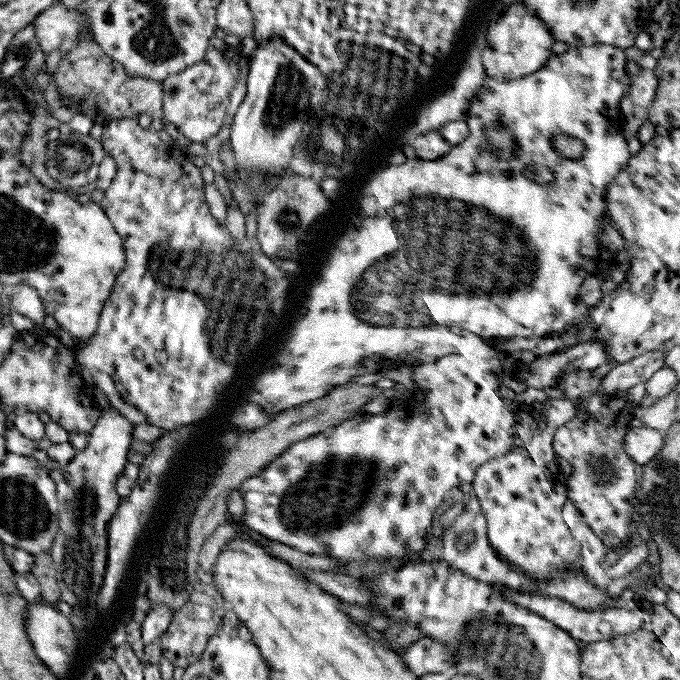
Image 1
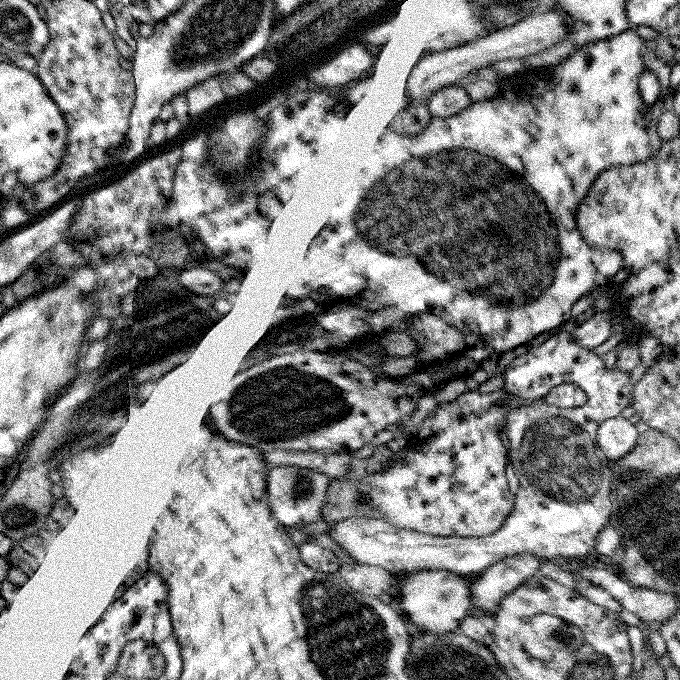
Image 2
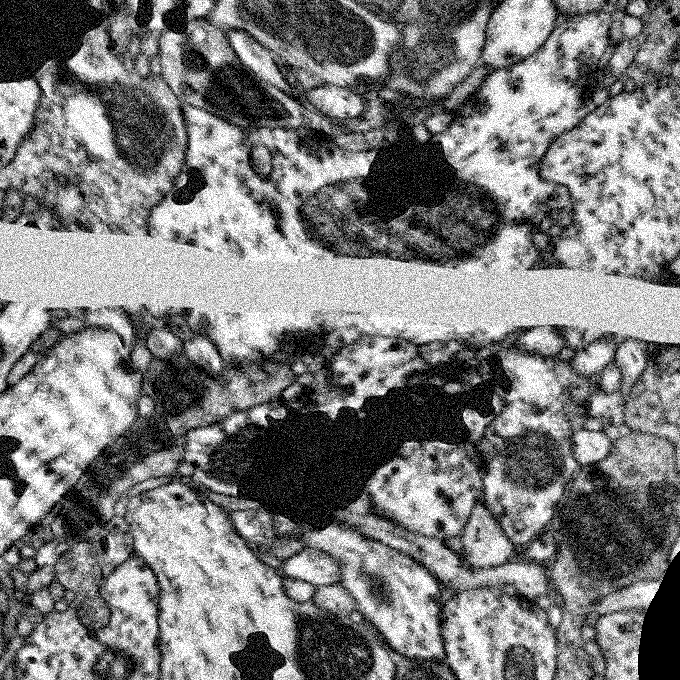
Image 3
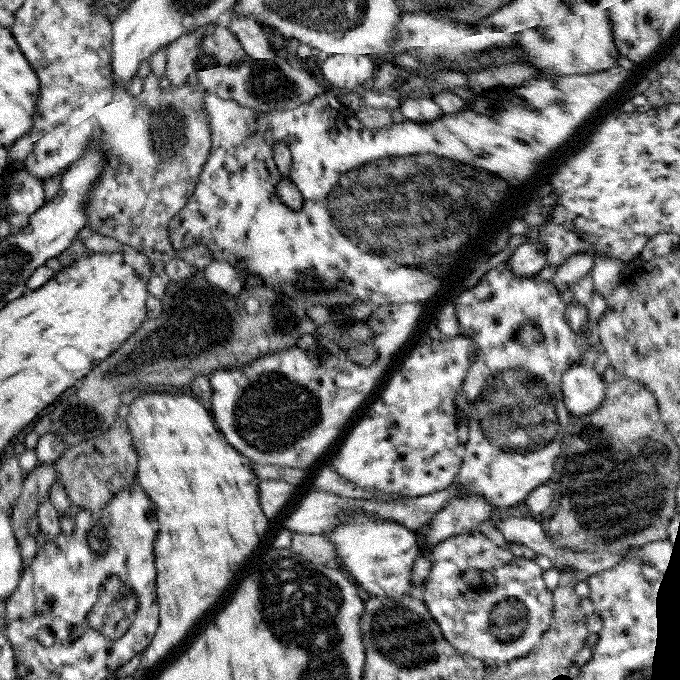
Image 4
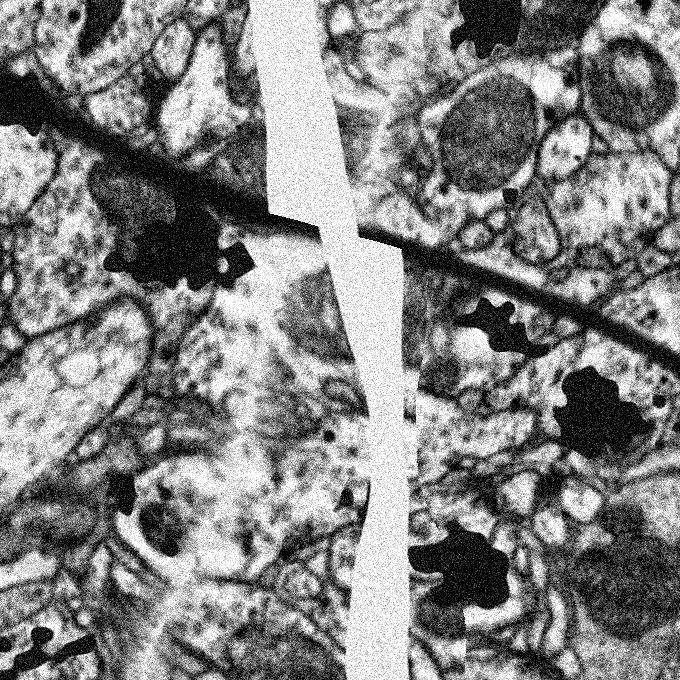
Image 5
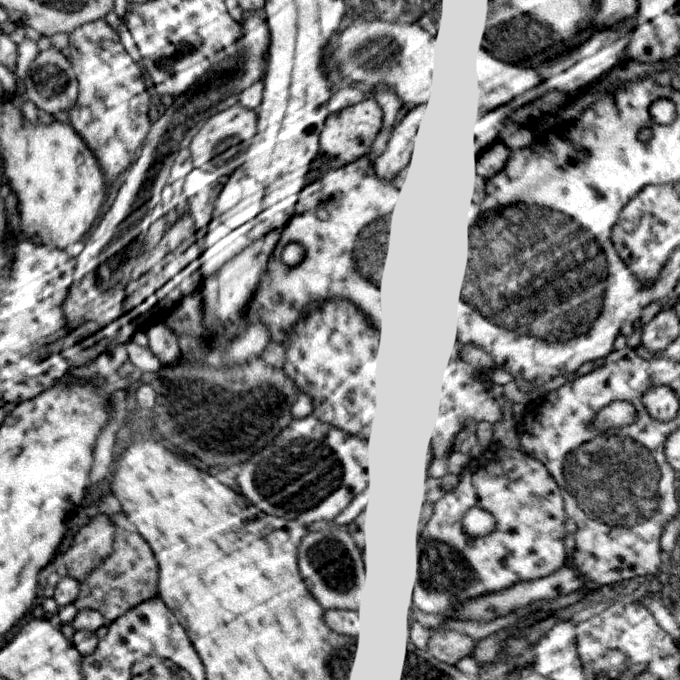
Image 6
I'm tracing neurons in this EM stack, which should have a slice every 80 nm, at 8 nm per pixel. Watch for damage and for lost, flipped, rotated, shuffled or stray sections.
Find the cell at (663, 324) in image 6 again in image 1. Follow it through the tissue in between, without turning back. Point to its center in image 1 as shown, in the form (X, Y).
(473, 404)

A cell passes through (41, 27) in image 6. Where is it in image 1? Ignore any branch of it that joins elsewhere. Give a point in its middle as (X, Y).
(88, 82)

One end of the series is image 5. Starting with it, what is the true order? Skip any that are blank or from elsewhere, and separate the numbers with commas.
5, 1, 3, 4, 2, 6

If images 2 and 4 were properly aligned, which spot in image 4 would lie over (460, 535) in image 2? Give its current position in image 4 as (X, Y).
(401, 494)

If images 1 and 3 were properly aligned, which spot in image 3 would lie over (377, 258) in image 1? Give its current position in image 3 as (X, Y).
(333, 184)

